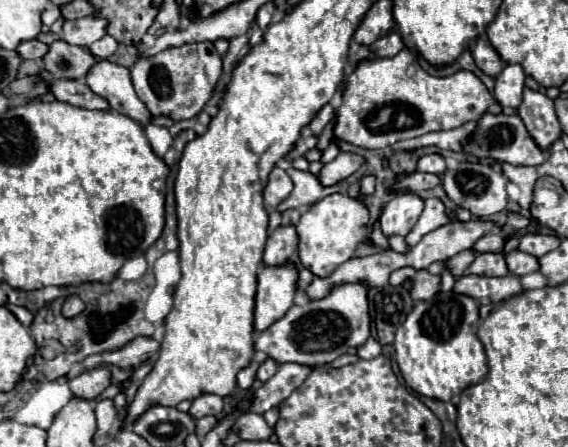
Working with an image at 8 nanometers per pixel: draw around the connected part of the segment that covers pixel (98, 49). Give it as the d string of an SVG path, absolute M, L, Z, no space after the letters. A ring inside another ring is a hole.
M105 37L105 39L101 39L101 41L95 41L91 47L89 47L89 51L95 55L95 57L101 57L101 59L107 59L109 55L113 55L115 51L117 51L117 41L113 39L113 37Z

